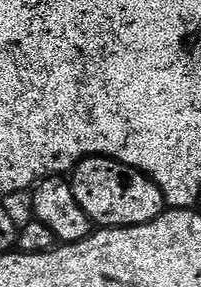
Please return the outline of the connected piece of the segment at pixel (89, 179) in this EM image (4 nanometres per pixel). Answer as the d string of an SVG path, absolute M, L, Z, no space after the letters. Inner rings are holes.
M102 155L82 159L74 171L70 172L69 182L73 189L73 197L77 197L81 209L85 209L92 224L103 229L145 225L162 215L165 210L159 186L147 175L120 163L118 159L104 159Z

